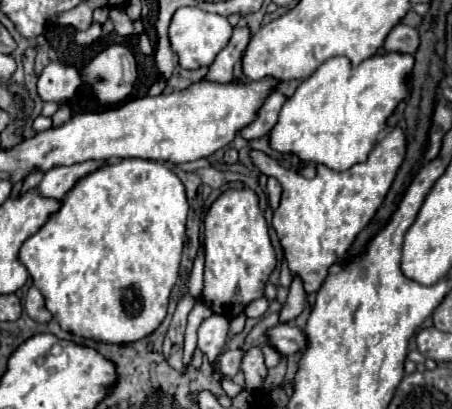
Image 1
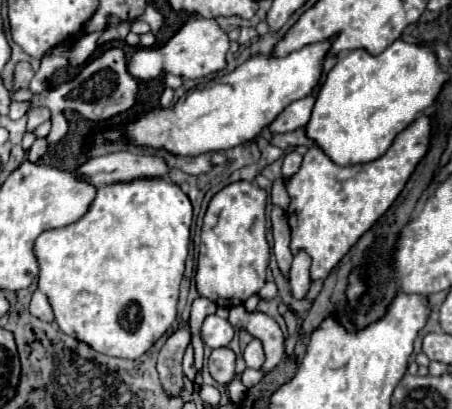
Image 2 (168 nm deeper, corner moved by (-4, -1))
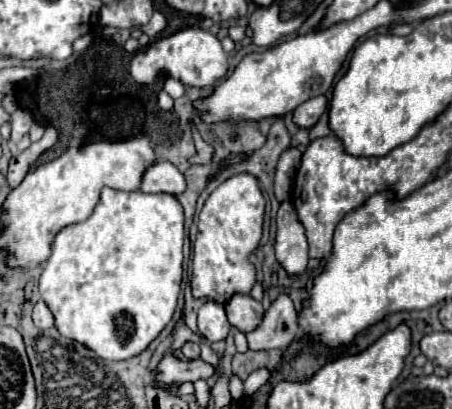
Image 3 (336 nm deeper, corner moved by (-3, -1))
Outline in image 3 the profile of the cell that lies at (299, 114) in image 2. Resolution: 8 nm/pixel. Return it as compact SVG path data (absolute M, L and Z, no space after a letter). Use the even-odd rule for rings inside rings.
M316 96L316 98L310 98L306 100L302 106L298 106L294 110L294 122L302 128L308 128L308 126L314 126L320 116L326 112L328 108L328 100L326 96Z

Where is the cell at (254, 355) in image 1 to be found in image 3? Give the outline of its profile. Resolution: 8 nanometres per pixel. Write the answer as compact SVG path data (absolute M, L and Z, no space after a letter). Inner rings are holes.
M280 294L272 300L270 308L264 312L260 326L246 334L248 346L252 350L270 350L286 348L298 334L296 326L296 308L288 294Z

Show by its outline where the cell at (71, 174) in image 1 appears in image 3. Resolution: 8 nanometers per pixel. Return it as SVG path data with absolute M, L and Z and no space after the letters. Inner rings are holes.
M160 160L144 174L140 190L152 194L166 192L172 196L180 196L186 190L186 180L176 166L172 166L168 160Z

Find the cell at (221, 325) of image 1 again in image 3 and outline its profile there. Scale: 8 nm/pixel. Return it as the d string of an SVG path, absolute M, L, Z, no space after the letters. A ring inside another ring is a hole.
M208 300L198 310L198 332L202 336L206 336L210 342L218 342L218 340L224 340L228 336L230 322L226 318L222 304Z

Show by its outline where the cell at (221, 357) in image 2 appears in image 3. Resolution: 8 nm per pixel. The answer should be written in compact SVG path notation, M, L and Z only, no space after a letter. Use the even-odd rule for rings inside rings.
M164 354L154 368L160 382L196 382L200 378L210 378L214 368L202 360L180 360L174 354Z

